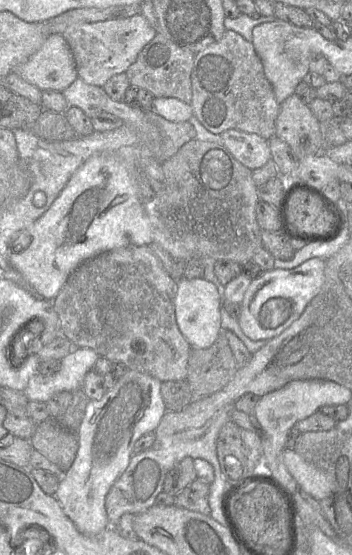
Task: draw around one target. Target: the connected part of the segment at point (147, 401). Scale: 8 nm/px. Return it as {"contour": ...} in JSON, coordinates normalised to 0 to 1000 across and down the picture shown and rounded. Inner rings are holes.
{"contour":[[[364,665],[287,719],[250,723],[236,755],[213,777],[222,793],[216,823],[170,861],[153,890],[230,962],[264,966],[310,950],[298,912],[310,883],[361,843],[386,795],[409,782],[440,780],[474,742],[455,695],[452,683]]]}

